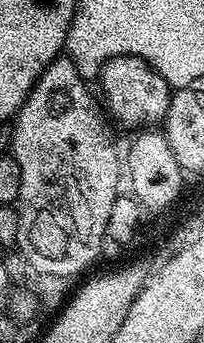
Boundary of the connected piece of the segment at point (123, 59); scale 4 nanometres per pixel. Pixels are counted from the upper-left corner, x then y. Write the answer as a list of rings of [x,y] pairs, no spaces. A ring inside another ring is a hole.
[[[121,55],[112,57],[102,64],[100,84],[104,107],[111,116],[115,115],[126,127],[150,129],[161,124],[168,113],[172,88],[156,69],[152,69],[140,57]],[[111,111],[111,112],[110,112]]]

